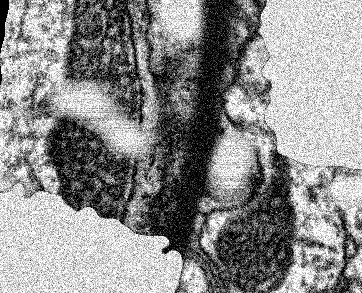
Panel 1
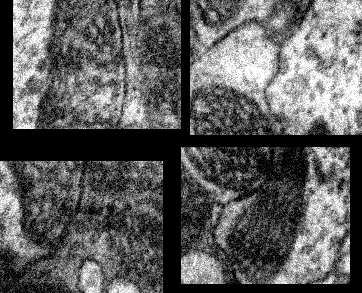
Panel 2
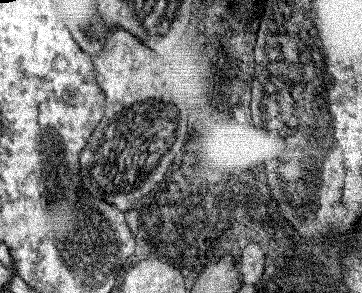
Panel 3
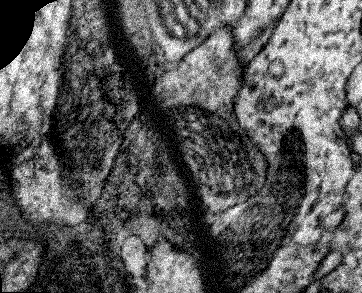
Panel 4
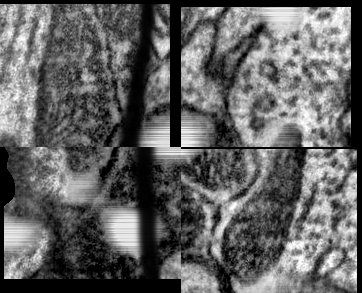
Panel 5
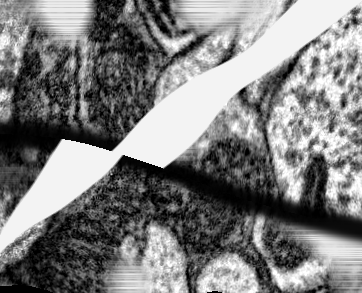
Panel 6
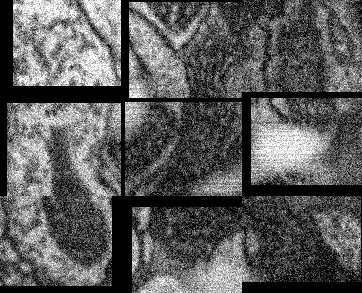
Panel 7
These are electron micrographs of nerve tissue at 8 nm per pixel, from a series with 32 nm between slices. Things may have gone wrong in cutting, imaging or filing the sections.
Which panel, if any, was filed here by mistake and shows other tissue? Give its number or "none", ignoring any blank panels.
none

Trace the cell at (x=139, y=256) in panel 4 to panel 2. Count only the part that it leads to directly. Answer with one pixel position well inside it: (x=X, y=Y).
(x=92, y=278)

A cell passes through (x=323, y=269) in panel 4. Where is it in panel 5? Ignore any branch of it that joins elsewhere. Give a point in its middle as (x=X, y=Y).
(x=332, y=259)

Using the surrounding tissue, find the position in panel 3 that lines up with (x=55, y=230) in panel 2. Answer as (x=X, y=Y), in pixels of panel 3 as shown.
(x=288, y=216)

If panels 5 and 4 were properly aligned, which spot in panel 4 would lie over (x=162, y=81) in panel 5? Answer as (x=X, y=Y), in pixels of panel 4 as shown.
(x=171, y=83)

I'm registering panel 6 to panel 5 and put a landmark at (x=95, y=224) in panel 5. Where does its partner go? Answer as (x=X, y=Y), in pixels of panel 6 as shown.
(x=84, y=226)

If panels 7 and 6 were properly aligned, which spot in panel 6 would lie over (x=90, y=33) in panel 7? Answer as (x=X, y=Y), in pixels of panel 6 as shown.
(x=293, y=75)

